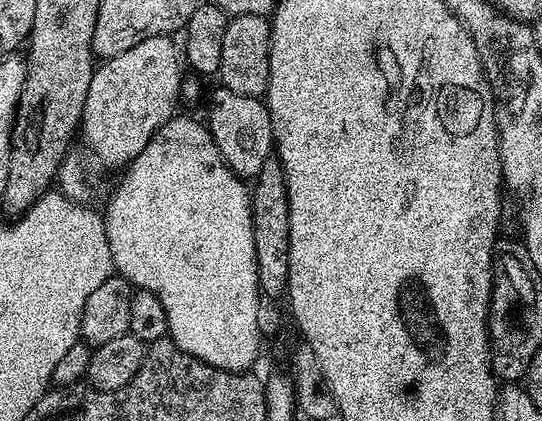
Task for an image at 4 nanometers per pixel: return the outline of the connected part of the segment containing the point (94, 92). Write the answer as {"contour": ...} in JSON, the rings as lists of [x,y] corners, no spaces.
{"contour":[[[171,35],[149,37],[125,53],[100,62],[83,106],[81,136],[87,147],[107,167],[119,167],[141,153],[153,133],[176,114],[175,102],[181,99],[181,76],[185,63]]]}

